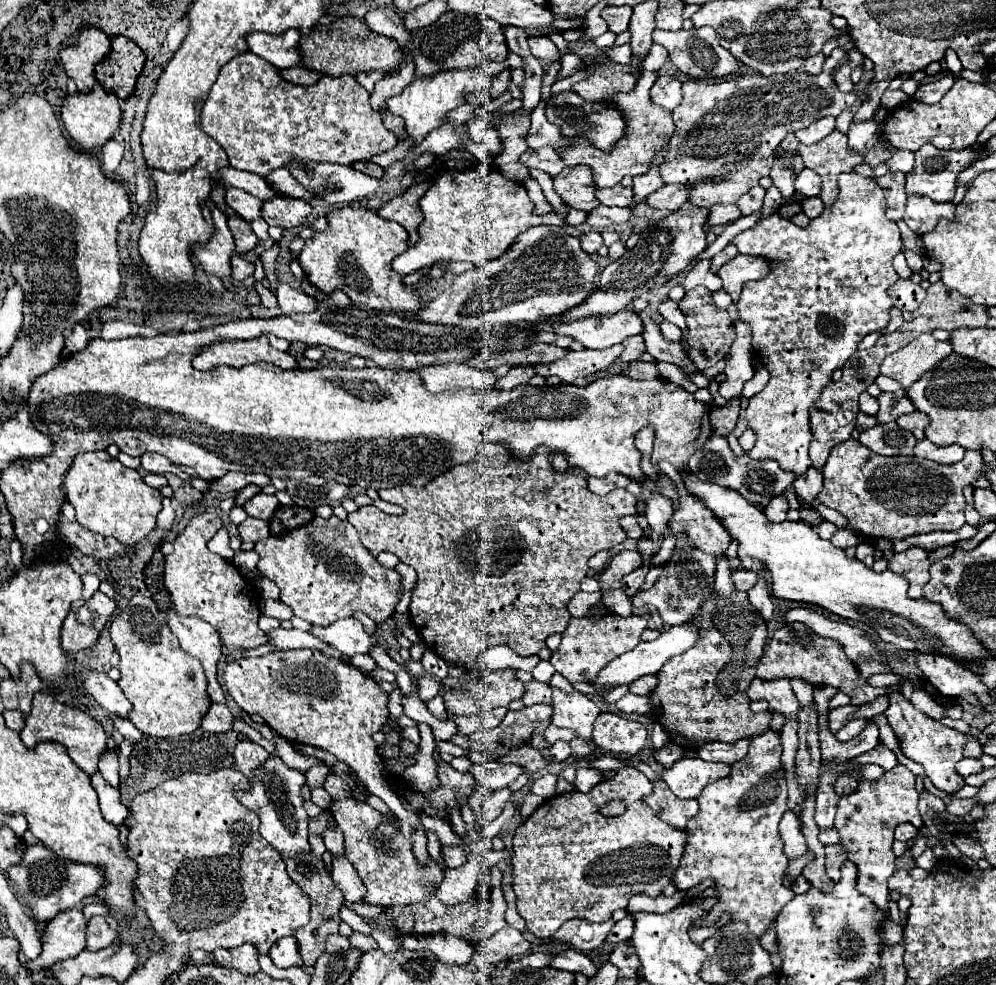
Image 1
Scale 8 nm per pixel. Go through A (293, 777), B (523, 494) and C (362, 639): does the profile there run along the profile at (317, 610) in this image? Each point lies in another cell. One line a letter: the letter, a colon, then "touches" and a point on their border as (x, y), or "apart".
A: apart
B: touches (360, 539)
C: touches (333, 622)

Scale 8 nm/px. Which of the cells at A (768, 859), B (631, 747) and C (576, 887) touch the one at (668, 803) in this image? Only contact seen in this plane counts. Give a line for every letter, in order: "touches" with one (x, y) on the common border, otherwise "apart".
A: touches (695, 814)
B: apart
C: touches (655, 812)

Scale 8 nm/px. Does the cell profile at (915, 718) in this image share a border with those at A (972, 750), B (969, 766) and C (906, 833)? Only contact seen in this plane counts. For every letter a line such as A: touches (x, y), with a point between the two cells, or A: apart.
A: touches (963, 746)
B: touches (956, 771)
C: apart

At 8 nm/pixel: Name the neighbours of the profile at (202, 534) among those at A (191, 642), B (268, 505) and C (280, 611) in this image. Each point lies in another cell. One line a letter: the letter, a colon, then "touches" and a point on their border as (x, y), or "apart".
A: touches (202, 620)
B: apart
C: touches (260, 607)

